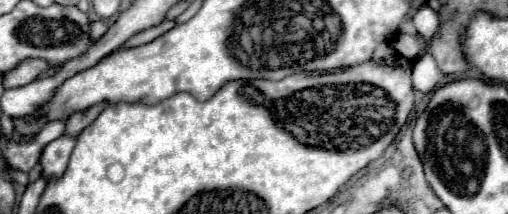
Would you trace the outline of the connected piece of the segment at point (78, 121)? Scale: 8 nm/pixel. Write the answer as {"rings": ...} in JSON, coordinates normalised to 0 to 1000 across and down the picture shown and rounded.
{"rings":[[[185,491],[181,509],[169,509],[165,528],[146,528],[134,575],[130,575],[130,603],[126,603],[126,631],[134,640],[154,640],[189,547],[193,528],[205,509],[205,491]]]}

